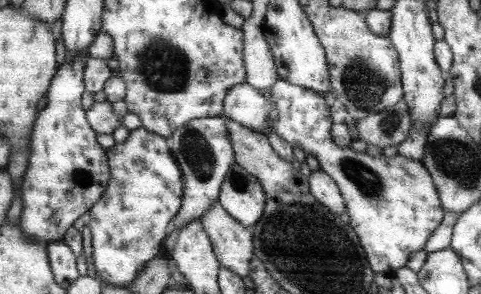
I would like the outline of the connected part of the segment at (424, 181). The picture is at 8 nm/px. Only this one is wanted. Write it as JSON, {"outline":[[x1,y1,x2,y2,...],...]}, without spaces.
{"outline":[[278,78,271,86,267,96,273,101,275,110,278,112,277,118,269,121,271,130,275,131,285,142,292,144,293,147,299,146,305,154,312,154,316,158,319,169,323,169,323,172,335,182,343,198,343,203,345,203,345,211,349,215,348,224,357,234,370,267,375,272,389,274,405,267,409,254,421,251,426,247,427,238,439,226,445,214,442,204,438,200,438,192,433,184,433,178,426,172,422,162,409,160,399,155,371,157,365,151,356,153,349,147,335,146,329,136,329,126,331,126,329,110,323,102,323,97,309,88,301,88,299,85]]}

